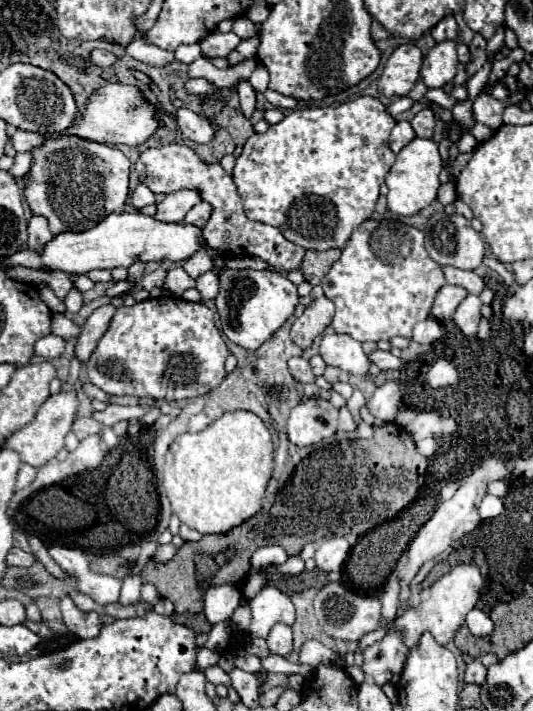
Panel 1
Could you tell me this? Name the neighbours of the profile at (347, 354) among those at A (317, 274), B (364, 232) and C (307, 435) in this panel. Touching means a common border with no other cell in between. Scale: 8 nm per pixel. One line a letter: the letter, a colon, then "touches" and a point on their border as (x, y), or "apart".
A: apart
B: touches (350, 336)
C: apart

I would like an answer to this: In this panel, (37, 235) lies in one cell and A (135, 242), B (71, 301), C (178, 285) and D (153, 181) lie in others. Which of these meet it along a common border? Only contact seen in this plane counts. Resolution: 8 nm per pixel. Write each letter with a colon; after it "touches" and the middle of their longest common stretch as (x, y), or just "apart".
A: touches (41, 247)
B: apart
C: apart
D: apart

